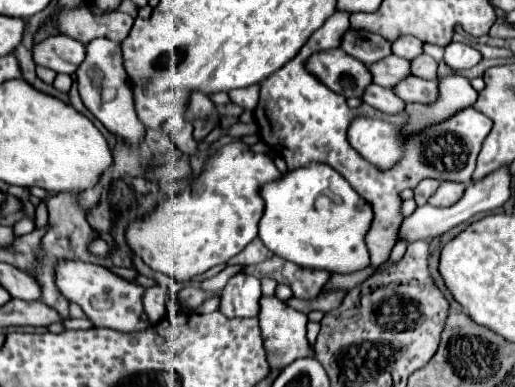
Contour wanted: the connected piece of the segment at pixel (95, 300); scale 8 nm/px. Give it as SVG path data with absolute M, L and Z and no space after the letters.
M59 260L55 264L55 286L69 302L75 302L83 308L93 326L113 328L121 332L135 332L149 326L148 321L141 320L145 288L115 276L103 266L81 260Z

